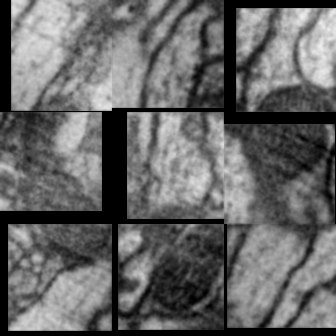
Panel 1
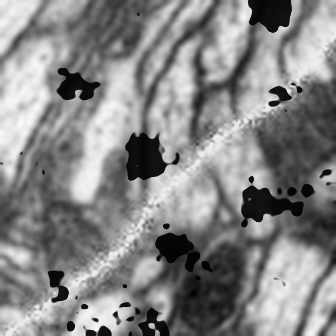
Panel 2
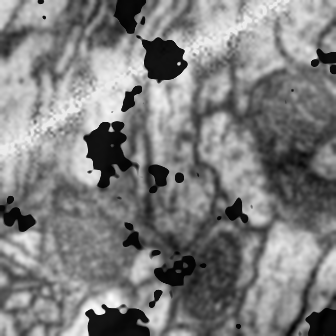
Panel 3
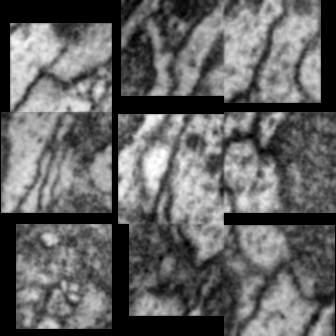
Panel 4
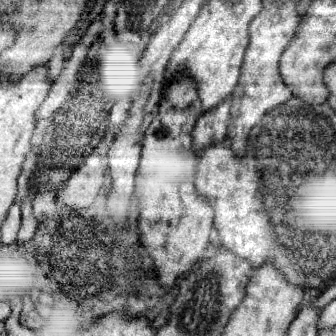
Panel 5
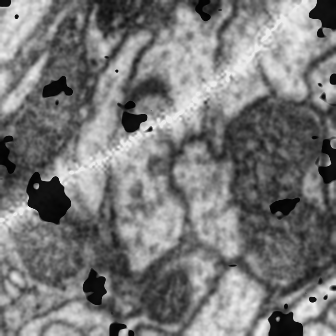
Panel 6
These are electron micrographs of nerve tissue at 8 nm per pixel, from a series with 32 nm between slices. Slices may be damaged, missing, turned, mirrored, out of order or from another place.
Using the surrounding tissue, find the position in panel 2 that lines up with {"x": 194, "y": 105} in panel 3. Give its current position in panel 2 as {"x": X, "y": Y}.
{"x": 192, "y": 131}

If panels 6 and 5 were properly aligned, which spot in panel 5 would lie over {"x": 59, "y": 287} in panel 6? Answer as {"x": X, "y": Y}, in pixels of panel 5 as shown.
{"x": 89, "y": 305}

